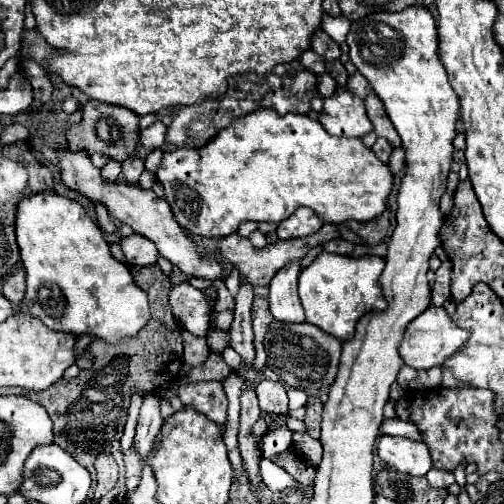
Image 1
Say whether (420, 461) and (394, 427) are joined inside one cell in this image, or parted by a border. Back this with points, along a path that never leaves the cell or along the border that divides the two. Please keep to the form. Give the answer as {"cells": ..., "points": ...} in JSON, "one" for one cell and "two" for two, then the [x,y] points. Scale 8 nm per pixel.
{"cells":"two","points":[[385,435],[408,438],[409,440],[419,442],[422,441]]}

